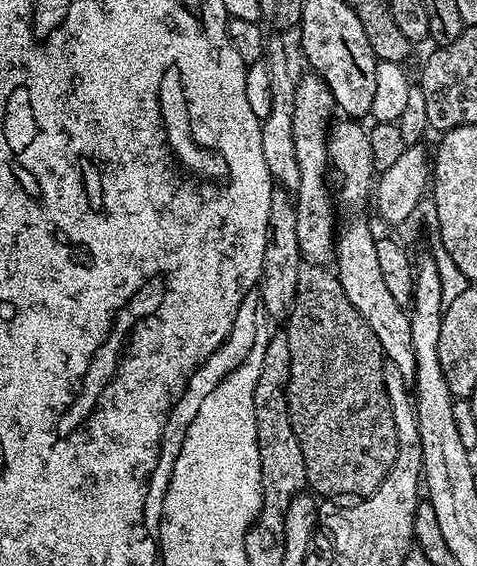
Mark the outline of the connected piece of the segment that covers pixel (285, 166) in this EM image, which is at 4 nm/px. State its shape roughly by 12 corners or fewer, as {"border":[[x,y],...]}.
{"border":[[282,34],[265,43],[273,106],[261,153],[272,180],[298,192],[293,145],[297,75],[287,68]]}

